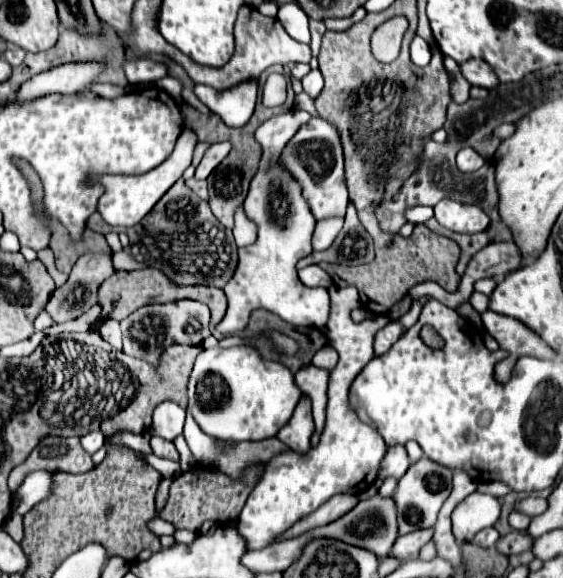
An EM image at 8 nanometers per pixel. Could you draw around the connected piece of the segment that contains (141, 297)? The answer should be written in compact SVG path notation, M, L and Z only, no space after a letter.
M144 268L144 270L136 270L136 272L120 272L118 270L108 280L104 280L104 284L100 284L100 288L98 288L98 302L102 306L102 318L110 316L110 318L116 318L116 320L124 320L126 316L130 316L130 312L138 310L144 304L154 304L154 302L164 304L164 302L174 302L174 300L180 300L180 298L192 298L192 300L206 302L212 310L210 330L214 332L216 338L222 338L222 334L216 332L216 324L226 314L226 296L220 288L212 288L212 286L204 286L204 284L194 284L194 286L174 284L158 268Z

